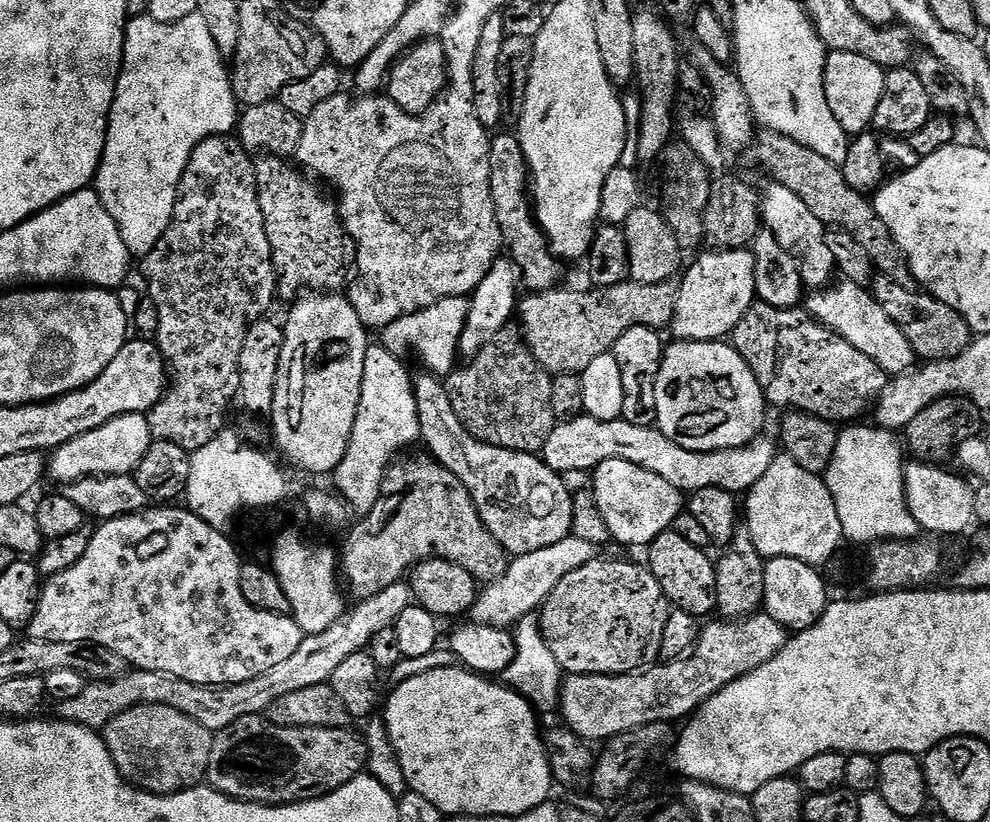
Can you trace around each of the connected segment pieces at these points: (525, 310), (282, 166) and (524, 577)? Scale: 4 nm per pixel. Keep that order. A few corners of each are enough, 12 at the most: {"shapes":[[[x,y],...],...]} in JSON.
{"shapes":[[[675,283],[519,301],[522,339],[553,374],[589,371],[626,330],[669,327]],[[280,156],[255,161],[279,295],[343,289],[337,205]],[[571,535],[522,554],[483,585],[473,624],[527,621],[597,545]]]}

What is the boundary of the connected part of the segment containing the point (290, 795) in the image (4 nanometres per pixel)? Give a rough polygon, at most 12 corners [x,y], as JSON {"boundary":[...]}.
{"boundary":[[263,715],[213,735],[207,783],[279,806],[368,767],[351,727]]}

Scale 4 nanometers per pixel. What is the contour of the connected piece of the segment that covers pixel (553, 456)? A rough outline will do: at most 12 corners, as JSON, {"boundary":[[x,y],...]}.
{"boundary":[[583,415],[557,423],[542,458],[561,474],[607,460],[654,470],[685,494],[744,494],[776,460],[761,434],[695,452],[655,426]]}

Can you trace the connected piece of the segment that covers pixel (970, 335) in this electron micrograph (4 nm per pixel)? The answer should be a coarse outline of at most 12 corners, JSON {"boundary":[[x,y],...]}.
{"boundary":[[923,290],[874,295],[925,361],[963,356],[974,333]]}

